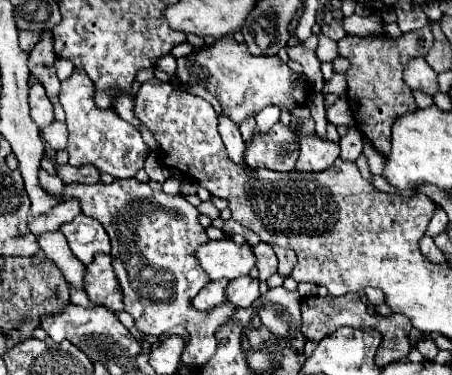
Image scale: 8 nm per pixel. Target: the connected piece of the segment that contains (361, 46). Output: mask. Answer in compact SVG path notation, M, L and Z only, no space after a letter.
M427 25L419 31L403 33L397 39L387 35L373 35L373 37L351 35L351 43L337 43L337 47L339 47L339 55L349 59L351 63L345 75L347 75L347 95L349 95L353 119L357 123L355 127L371 145L375 145L375 149L383 157L387 157L387 153L391 151L393 123L399 117L417 109L413 91L403 81L403 71L411 59L425 57L427 51L433 47L431 29Z

